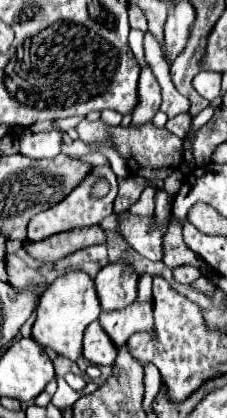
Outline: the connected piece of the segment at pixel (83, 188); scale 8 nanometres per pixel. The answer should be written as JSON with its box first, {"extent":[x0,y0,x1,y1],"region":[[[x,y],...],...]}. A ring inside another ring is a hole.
{"extent":[28,164,118,242],"region":[[[106,164],[106,166],[94,166],[94,168],[86,174],[86,178],[84,178],[62,202],[58,202],[58,204],[54,204],[52,208],[36,214],[36,216],[30,220],[30,224],[28,224],[28,240],[36,242],[36,240],[44,240],[44,238],[48,238],[48,236],[52,236],[52,234],[58,234],[58,232],[66,232],[66,230],[74,230],[74,228],[82,228],[82,226],[100,224],[106,216],[112,214],[112,202],[114,202],[116,194],[118,194],[118,182],[116,182],[116,174],[112,172],[110,164]],[[100,176],[104,176],[104,178],[110,182],[110,192],[108,192],[104,198],[100,198],[100,200],[92,200],[92,198],[90,198],[90,188],[92,188],[92,184],[94,184]]]}

